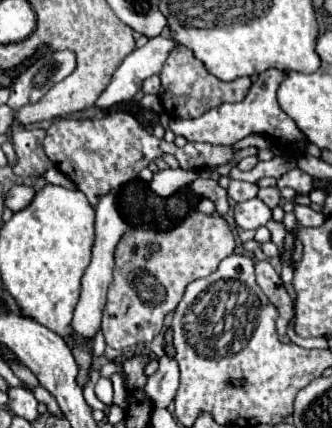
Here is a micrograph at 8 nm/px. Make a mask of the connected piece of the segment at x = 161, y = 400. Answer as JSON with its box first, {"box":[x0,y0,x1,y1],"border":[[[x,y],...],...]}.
{"box":[144,354,178,408],"border":[[[164,354],[160,358],[160,370],[148,378],[148,384],[144,386],[144,392],[152,398],[154,408],[166,408],[178,390],[178,362],[174,362],[172,356]]]}

